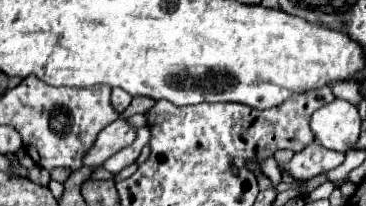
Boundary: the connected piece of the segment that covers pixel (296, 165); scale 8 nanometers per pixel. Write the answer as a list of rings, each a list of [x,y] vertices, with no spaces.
[[[312,142],[304,150],[296,152],[294,158],[286,164],[278,164],[280,172],[292,176],[294,180],[310,180],[318,174],[326,174],[328,170],[340,166],[344,162],[344,152],[334,152],[322,148],[322,144]]]

